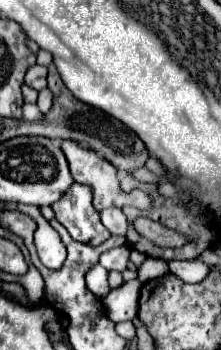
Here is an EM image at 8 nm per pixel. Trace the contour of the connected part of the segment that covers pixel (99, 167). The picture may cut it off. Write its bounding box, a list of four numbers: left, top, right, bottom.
[62,141,152,211]

